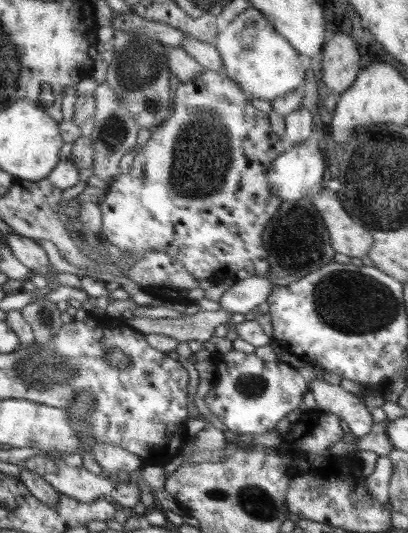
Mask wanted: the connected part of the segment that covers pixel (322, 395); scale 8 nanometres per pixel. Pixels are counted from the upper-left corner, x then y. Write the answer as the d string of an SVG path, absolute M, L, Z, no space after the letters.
M312 379L310 389L316 400L316 411L332 413L348 423L356 439L369 436L375 424L370 408L367 408L358 395L347 393L338 385L325 380Z

